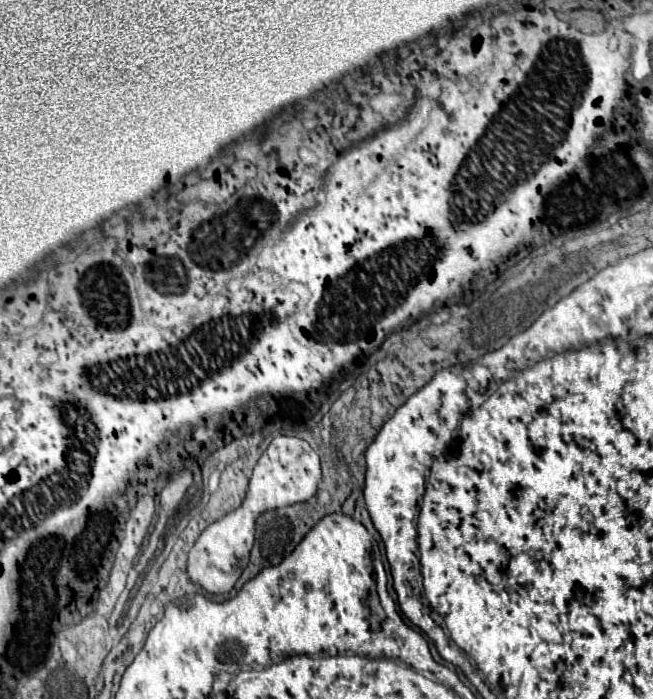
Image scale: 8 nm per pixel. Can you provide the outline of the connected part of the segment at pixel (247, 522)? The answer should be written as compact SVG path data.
M276 436L260 456L250 478L250 494L246 494L244 504L232 512L232 522L222 522L220 518L218 522L210 524L192 546L188 554L190 580L208 592L230 592L248 564L254 544L254 520L272 508L310 500L316 494L318 482L320 460L312 446L296 436Z

